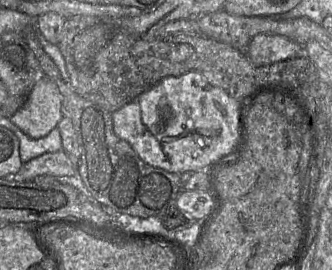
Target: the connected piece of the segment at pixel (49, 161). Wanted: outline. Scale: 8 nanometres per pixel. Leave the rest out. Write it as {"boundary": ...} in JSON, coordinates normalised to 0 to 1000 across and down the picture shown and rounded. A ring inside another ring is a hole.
{"boundary":[[[184,556],[136,567],[66,607],[54,644],[69,663],[102,663],[130,648],[166,656],[223,656],[232,619],[220,611],[202,570]]]}

